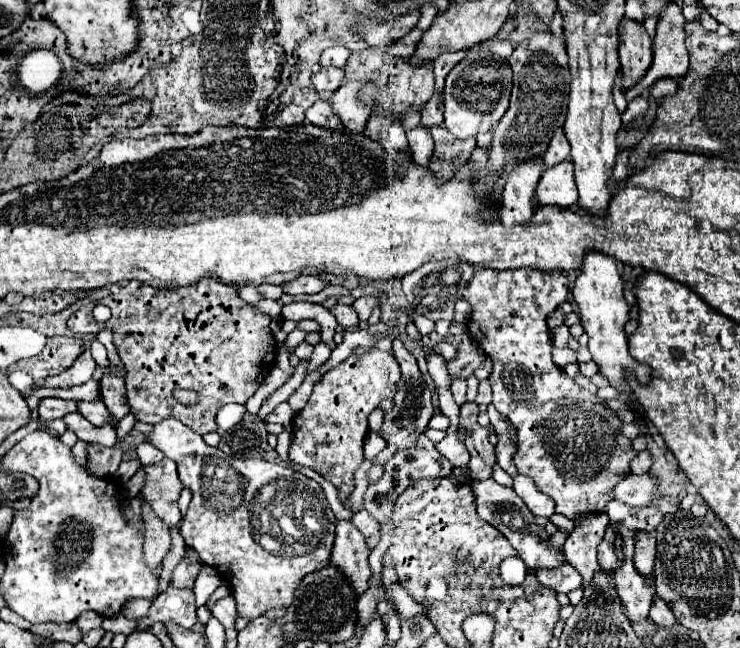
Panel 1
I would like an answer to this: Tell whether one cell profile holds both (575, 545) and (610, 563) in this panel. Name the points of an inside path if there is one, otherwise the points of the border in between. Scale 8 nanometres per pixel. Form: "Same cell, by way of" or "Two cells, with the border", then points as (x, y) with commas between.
Two cells, with the border (599, 567), (599, 562), (597, 559), (597, 547), (599, 546), (599, 543), (603, 540), (606, 528), (611, 523)

